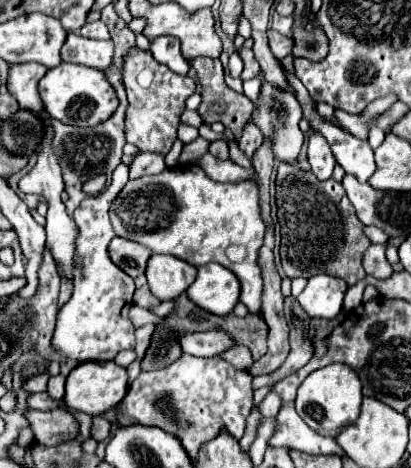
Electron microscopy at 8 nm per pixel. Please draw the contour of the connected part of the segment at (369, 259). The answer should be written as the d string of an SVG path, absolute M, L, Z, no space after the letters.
M371 244L363 254L363 268L369 276L385 280L393 274L391 264L385 258L385 244Z

